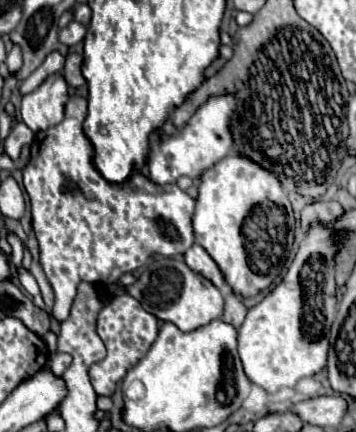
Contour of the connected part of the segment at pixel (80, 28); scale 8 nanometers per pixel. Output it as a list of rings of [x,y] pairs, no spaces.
[[[71,20],[71,22],[59,32],[59,40],[61,40],[63,44],[67,44],[67,46],[75,46],[75,44],[79,44],[83,38],[85,38],[85,26],[79,24],[79,22],[75,22],[75,20]]]

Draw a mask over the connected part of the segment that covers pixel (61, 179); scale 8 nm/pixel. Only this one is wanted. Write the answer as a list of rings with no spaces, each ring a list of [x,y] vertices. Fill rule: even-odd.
[[[71,96],[63,122],[35,134],[35,140],[31,144],[31,158],[23,168],[23,184],[31,198],[33,230],[37,234],[41,250],[41,266],[55,292],[53,316],[59,322],[69,316],[69,308],[77,294],[79,282],[85,280],[93,284],[115,284],[125,272],[135,272],[151,256],[183,254],[195,242],[191,228],[195,200],[177,184],[159,186],[151,182],[151,178],[147,178],[141,170],[135,170],[135,174],[131,174],[123,186],[115,186],[113,182],[107,182],[99,170],[95,170],[95,166],[91,166],[95,152],[91,150],[89,138],[83,134],[85,116],[87,100],[81,96]]]

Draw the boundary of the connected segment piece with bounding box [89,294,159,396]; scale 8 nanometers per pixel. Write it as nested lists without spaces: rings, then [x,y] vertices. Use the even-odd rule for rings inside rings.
[[[123,294],[123,296],[115,296],[99,312],[97,334],[101,336],[107,348],[107,356],[101,362],[95,362],[91,366],[89,376],[91,376],[97,396],[111,396],[117,384],[125,378],[125,374],[147,354],[147,350],[155,342],[159,334],[159,320],[153,314],[147,314],[147,310],[143,310],[143,306],[135,302],[135,298],[131,298],[129,294]]]

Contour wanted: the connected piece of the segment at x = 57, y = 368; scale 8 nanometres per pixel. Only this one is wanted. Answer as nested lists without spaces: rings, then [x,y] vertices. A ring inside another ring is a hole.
[[[63,352],[51,354],[51,370],[53,370],[55,376],[61,376],[67,370],[69,364],[71,364],[71,356],[69,354],[63,354]]]

